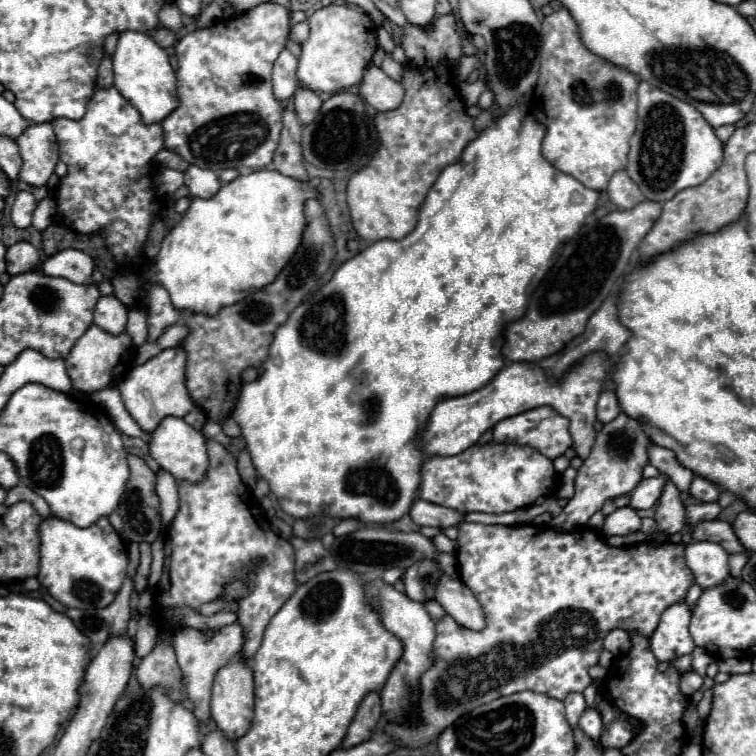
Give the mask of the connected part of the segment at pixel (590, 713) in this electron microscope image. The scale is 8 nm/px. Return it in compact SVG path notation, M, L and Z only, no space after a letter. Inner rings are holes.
M586 709L586 713L580 717L578 727L580 727L590 739L598 741L600 735L602 735L602 727L604 727L604 725L602 725L602 717L600 717L600 713L598 713L596 709Z

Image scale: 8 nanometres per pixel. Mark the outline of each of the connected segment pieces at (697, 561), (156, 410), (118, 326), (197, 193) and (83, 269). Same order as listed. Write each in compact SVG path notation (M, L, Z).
M698 541L686 545L686 565L692 569L696 583L702 589L722 585L730 575L728 553L710 541Z
M176 347L158 353L144 365L132 367L128 377L118 385L118 391L132 419L146 433L152 433L152 429L156 429L156 425L160 425L160 421L168 415L184 417L186 413L198 409L188 397L188 389L184 389L184 353Z
M102 295L94 307L94 323L108 333L122 333L126 327L128 309L114 295Z
M190 165L184 173L184 181L186 181L186 187L190 189L190 197L212 197L220 187L220 179L218 179L218 173L212 171L212 169L200 169L196 165Z
M62 249L48 257L42 265L42 273L50 277L62 277L72 283L88 283L94 271L94 259L78 249Z

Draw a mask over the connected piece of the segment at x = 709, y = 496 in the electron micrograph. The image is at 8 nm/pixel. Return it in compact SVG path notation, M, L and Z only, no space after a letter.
M694 477L692 485L690 485L690 493L700 499L700 501L718 501L718 487L714 483L708 483L708 479L704 477Z

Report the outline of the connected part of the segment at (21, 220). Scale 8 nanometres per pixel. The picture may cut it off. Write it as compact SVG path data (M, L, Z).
M20 191L16 195L14 207L12 207L12 223L20 229L26 229L32 225L32 213L36 209L36 199L32 191Z

